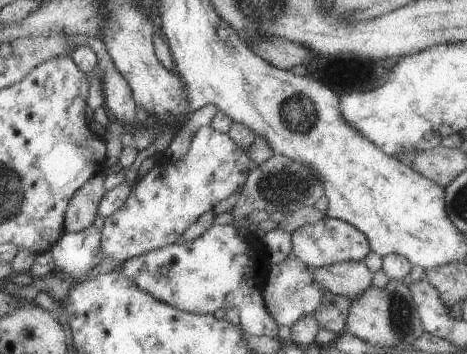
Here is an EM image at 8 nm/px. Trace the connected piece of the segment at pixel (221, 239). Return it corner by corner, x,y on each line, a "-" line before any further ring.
212,224
195,240
176,242
157,250
152,250
147,254
139,255
123,261
114,268
115,272
121,272
125,278
129,278
135,286
138,286
155,300
164,302
177,310
182,310
191,314
212,314
216,310
227,310
235,308
238,312
240,330
251,336
277,337
278,324
269,316
266,304
264,303
261,286
264,284
267,270
265,262
257,258
257,252
253,246
244,238
237,234
237,227
233,225

